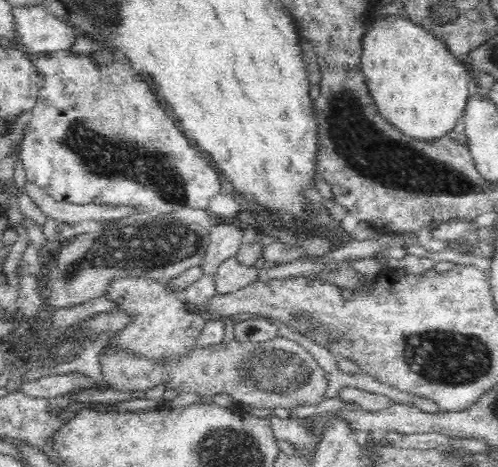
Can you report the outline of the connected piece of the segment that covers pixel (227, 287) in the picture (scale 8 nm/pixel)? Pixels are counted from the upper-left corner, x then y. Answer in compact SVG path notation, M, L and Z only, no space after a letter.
M236 257L224 260L214 274L218 295L226 295L246 288L259 279L260 269L244 266Z

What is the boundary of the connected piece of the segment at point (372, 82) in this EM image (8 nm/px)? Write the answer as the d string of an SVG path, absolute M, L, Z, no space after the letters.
M396 14L386 15L377 19L363 34L361 69L364 80L378 112L386 121L402 131L406 138L434 142L461 122L463 110L470 98L468 85L474 77L473 70L468 64L456 59L446 43L436 38L426 27L416 23L401 25L400 21L400 16Z

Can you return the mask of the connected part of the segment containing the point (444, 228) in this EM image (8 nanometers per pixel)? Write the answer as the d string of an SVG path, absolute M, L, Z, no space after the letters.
M454 218L433 227L431 234L436 240L446 240L462 253L474 253L480 256L478 227L465 219Z

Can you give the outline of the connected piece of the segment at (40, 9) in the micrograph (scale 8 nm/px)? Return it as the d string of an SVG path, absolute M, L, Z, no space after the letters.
M45 4L14 6L12 15L18 33L14 46L26 56L28 53L52 54L70 49L74 44L76 30L65 18L47 11Z

